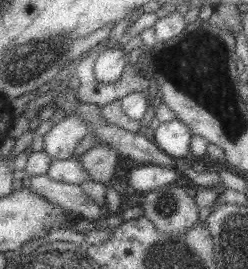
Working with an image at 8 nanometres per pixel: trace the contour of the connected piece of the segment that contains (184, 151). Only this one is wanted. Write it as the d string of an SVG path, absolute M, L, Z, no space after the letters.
M180 119L160 122L159 127L148 132L155 144L169 156L186 157L190 153L193 136L189 127Z

